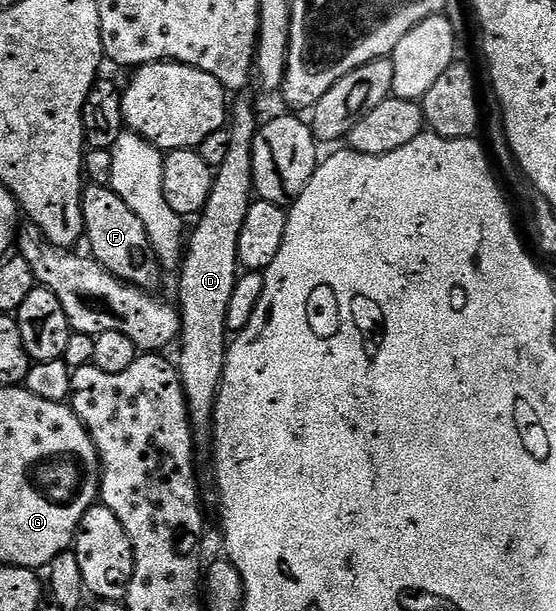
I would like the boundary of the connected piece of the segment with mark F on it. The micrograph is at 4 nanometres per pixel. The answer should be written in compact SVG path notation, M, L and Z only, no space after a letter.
M91 184L84 189L83 228L85 242L91 245L90 257L98 260L106 270L113 272L113 276L130 286L148 292L158 291L161 267L149 244L145 224L137 220L133 208L129 208L129 204L125 204L125 200L121 200L121 196L117 196L110 186Z

